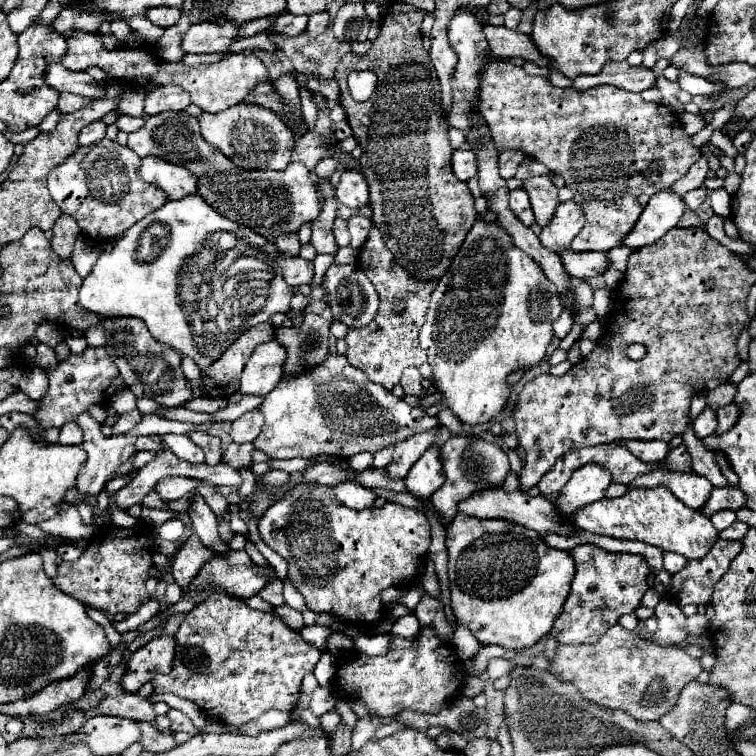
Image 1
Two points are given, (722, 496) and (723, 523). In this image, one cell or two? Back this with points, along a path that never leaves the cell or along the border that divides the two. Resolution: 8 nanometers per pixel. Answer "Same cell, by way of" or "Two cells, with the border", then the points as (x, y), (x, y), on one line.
Two cells, with the border (710, 518), (711, 515), (714, 515), (719, 511), (731, 510), (736, 512)

